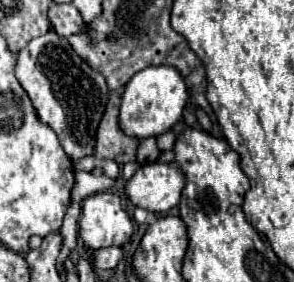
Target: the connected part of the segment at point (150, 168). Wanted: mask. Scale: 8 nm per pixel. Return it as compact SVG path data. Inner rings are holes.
M147 163L127 181L131 203L155 213L173 209L183 189L185 175L177 163Z

